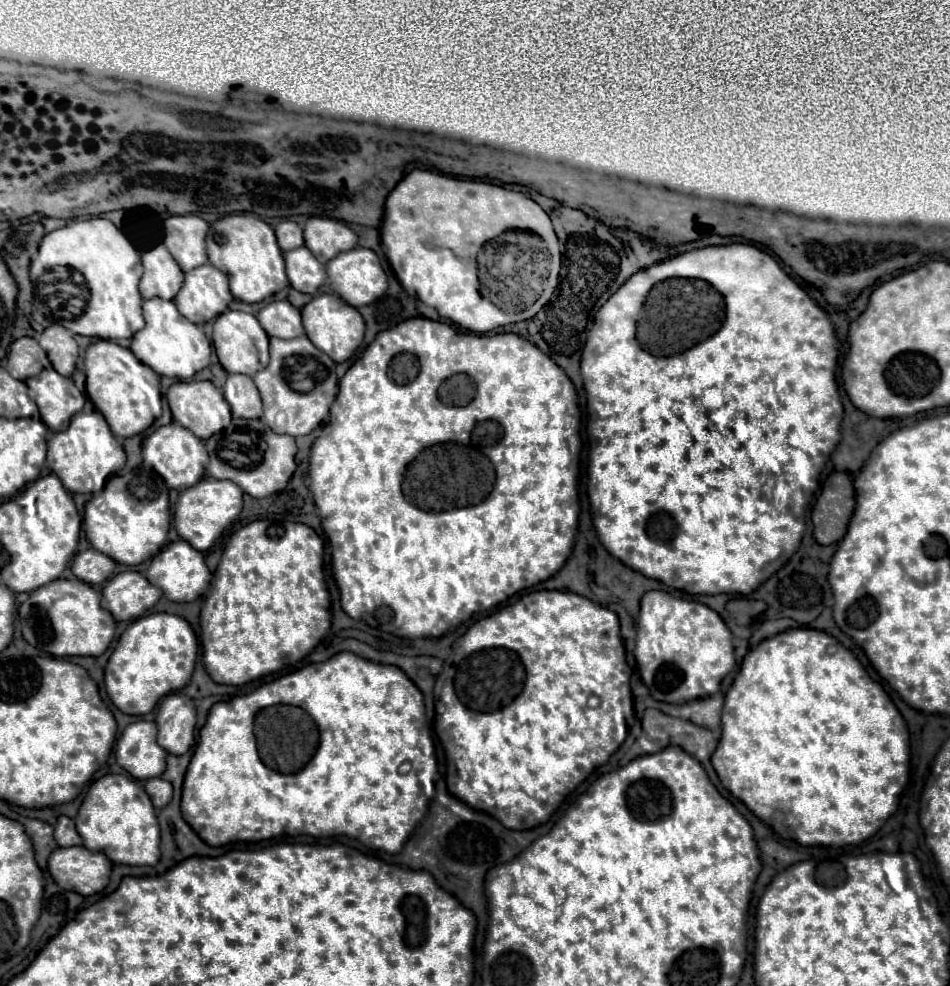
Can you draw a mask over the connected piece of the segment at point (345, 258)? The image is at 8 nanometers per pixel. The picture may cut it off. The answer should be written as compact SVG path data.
M354 247L346 253L340 253L338 257L334 257L332 261L328 261L326 265L328 271L328 281L332 285L332 289L348 303L354 307L364 307L374 303L378 297L382 297L388 289L386 283L386 273L380 265L378 255L372 249L364 249L364 247Z

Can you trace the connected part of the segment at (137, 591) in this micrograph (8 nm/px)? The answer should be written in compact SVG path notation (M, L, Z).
M124 571L108 579L102 589L102 607L112 613L116 621L142 617L156 605L162 591L146 581L138 571Z

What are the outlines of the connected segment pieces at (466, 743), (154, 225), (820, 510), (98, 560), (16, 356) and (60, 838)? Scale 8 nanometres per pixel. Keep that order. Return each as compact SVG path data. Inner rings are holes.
M532 591L522 595L516 603L502 607L502 611L498 609L492 615L482 617L454 645L454 665L456 665L454 686L451 681L437 681L434 688L435 731L446 751L448 789L452 795L456 795L470 807L498 819L508 829L520 831L546 823L550 815L556 811L556 807L564 801L564 797L570 791L574 791L596 767L604 765L610 759L610 755L619 749L636 720L630 688L631 672L626 663L625 647L618 629L618 615L572 591Z
M148 207L124 211L122 231L126 231L140 251L150 249L162 241L162 217Z
M832 473L812 509L814 537L820 545L838 543L846 535L854 511L854 489L846 473Z
M86 549L74 557L70 569L80 581L90 583L90 585L100 585L112 575L114 567L116 563L104 553L96 549Z
M22 337L10 345L10 353L6 359L6 369L14 379L28 379L38 375L42 369L50 367L50 363L42 357L42 349L34 339Z
M58 817L58 825L54 831L54 839L60 847L72 847L82 845L82 839L78 837L78 831L74 827L74 821L70 817Z

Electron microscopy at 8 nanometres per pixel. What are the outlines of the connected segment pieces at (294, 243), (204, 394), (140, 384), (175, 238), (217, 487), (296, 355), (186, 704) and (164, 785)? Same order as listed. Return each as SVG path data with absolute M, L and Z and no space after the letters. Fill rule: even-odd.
M280 221L276 227L276 237L278 237L278 245L282 251L292 251L304 245L304 237L302 237L302 229L298 227L298 223L294 221Z
M178 381L174 383L166 393L168 405L172 409L172 419L180 423L182 427L190 429L196 437L208 439L214 433L220 433L230 425L230 407L218 387L214 387L210 381Z
M100 339L86 349L84 369L86 393L94 407L106 417L116 437L134 437L146 431L154 423L154 419L162 415L160 375L156 375L148 365L138 361L130 349Z
M172 215L164 221L164 245L168 247L170 255L180 265L182 271L190 271L198 265L208 263L206 243L204 243L206 231L208 231L208 223L204 219L200 219L198 215Z
M210 477L200 479L194 487L188 487L180 493L174 511L174 527L178 535L188 541L198 551L208 551L222 531L238 517L242 511L242 489L232 481L216 481Z
M306 335L296 339L270 339L270 363L266 369L254 375L254 383L264 401L262 419L274 433L282 435L308 435L316 429L330 411L330 405L338 393L336 363L316 349Z
M184 693L168 695L156 713L156 741L170 755L184 755L194 743L196 709L194 701Z
M160 777L148 779L144 787L146 787L146 793L150 795L152 805L154 805L156 809L164 807L164 805L166 805L166 803L172 799L172 785L170 785L168 781L160 779Z

